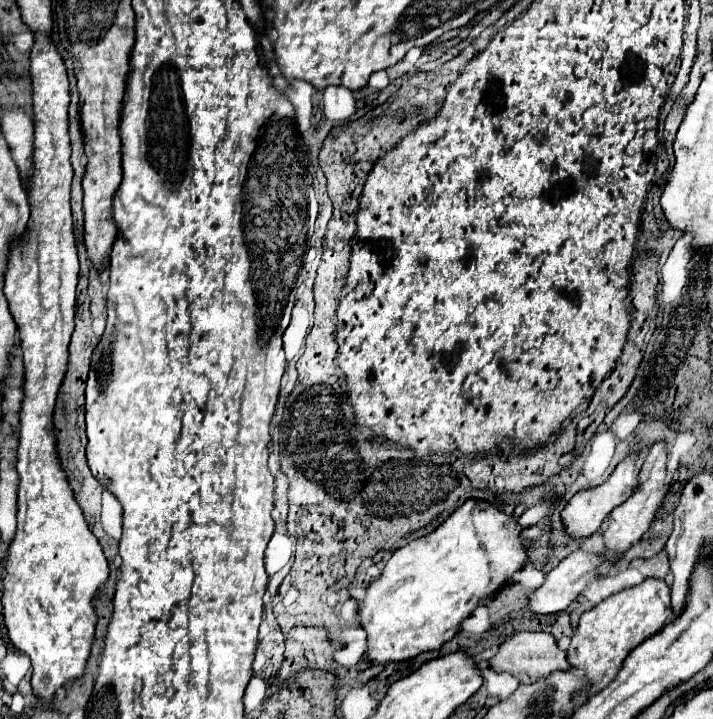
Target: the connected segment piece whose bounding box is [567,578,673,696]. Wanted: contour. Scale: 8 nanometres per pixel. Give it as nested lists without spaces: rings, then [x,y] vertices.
[[[647,578],[637,586],[615,592],[595,608],[583,612],[571,646],[567,650],[569,662],[575,668],[583,670],[591,684],[589,690],[581,694],[593,696],[597,690],[603,690],[619,674],[623,660],[629,656],[629,652],[637,648],[645,638],[659,632],[669,618],[673,618],[671,592],[667,582],[657,578]]]

